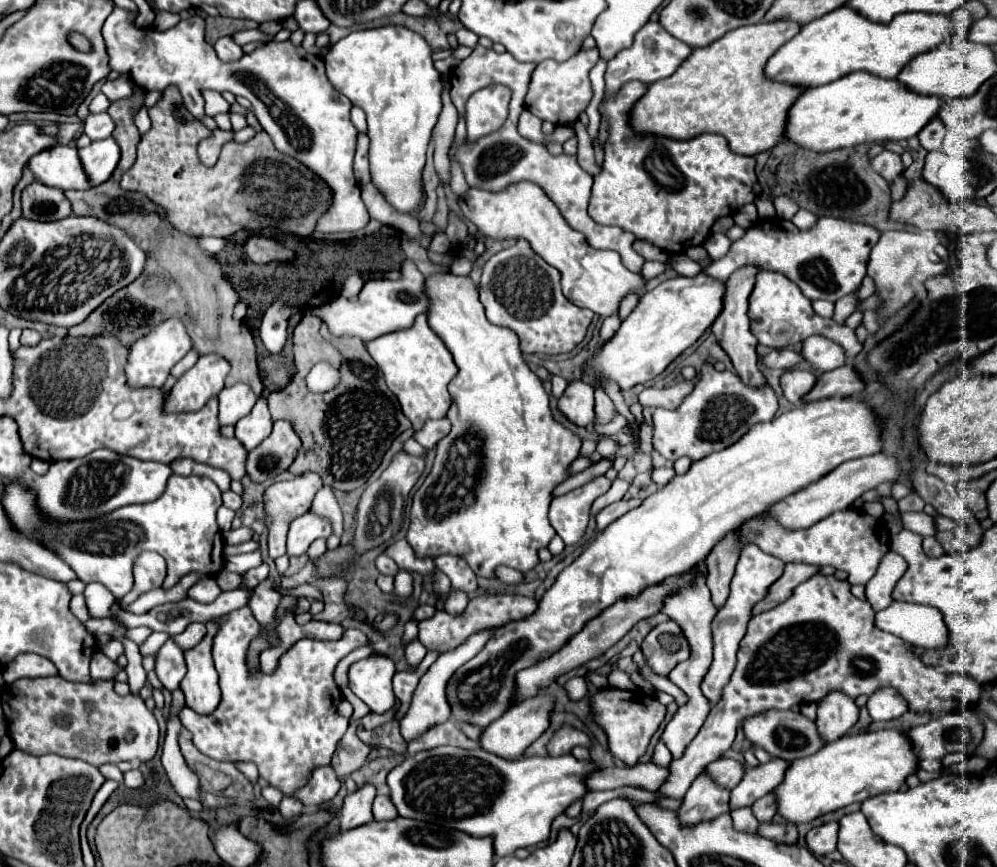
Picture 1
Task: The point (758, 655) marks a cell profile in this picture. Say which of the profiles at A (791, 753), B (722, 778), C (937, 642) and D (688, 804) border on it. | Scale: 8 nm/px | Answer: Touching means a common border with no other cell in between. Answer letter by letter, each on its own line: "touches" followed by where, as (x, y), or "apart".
A: touches (765, 711)
B: touches (712, 762)
C: touches (892, 634)
D: touches (691, 784)

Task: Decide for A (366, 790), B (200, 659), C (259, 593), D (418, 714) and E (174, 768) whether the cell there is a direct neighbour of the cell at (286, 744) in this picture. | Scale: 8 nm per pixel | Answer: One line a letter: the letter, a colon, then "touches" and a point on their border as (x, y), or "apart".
A: apart
B: touches (218, 685)
C: touches (255, 617)
D: apart
E: touches (180, 718)

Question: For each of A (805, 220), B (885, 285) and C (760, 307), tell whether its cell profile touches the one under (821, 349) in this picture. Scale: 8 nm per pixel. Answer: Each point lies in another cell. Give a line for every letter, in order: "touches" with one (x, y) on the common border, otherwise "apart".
A: apart
B: apart
C: touches (828, 338)

